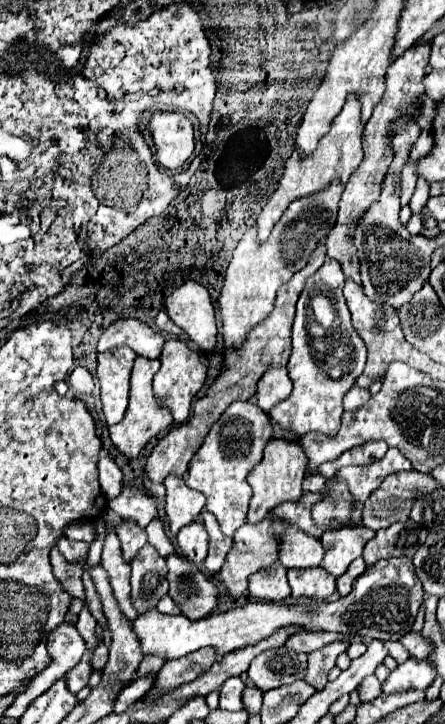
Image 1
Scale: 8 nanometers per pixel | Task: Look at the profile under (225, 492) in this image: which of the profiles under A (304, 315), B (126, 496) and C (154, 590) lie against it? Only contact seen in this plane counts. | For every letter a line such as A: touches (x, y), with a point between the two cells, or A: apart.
A: touches (270, 418)
B: apart
C: apart

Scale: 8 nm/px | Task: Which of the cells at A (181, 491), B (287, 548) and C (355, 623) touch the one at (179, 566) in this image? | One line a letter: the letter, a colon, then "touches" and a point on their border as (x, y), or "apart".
A: apart
B: apart
C: touches (192, 619)

